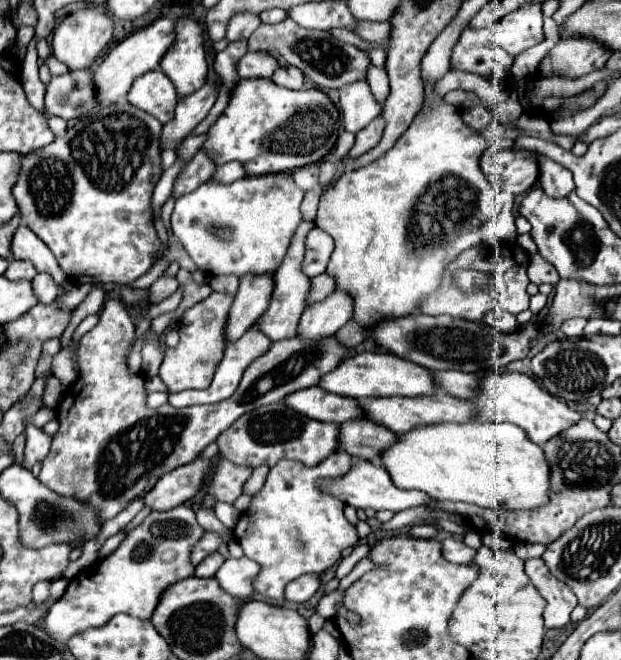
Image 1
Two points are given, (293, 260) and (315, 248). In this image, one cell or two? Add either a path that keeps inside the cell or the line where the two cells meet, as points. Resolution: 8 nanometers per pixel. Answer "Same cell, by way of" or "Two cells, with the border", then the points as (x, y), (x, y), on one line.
Two cells, with the border (311, 278), (309, 278), (307, 274), (305, 274), (305, 272), (302, 271), (301, 266), (305, 253), (305, 238), (307, 237), (307, 234), (315, 226)

